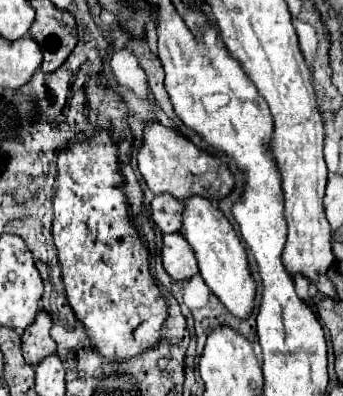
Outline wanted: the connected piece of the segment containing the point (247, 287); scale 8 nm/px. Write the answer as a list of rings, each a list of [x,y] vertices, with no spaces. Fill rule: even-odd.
[[[197,196],[189,198],[185,202],[185,212],[183,212],[183,236],[191,244],[199,260],[201,278],[211,288],[211,292],[225,304],[225,308],[233,316],[237,316],[239,320],[249,318],[255,306],[257,282],[251,276],[245,246],[239,240],[237,232],[233,230],[231,222],[223,216],[223,212],[205,198],[197,198]]]

